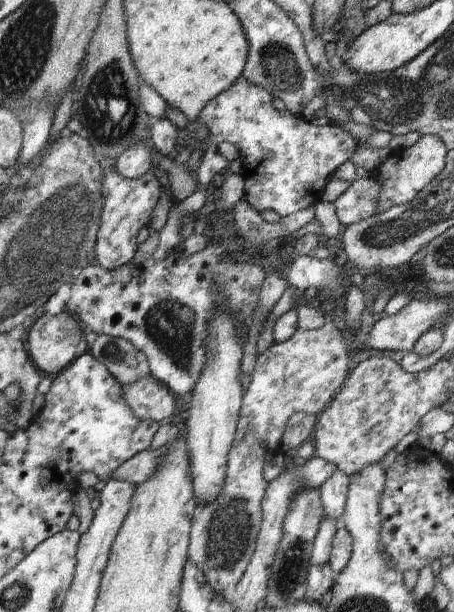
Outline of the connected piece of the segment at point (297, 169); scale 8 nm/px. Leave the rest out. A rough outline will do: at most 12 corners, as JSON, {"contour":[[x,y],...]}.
{"contour":[[241,75],[197,124],[239,151],[244,198],[280,218],[321,201],[356,138]]}

